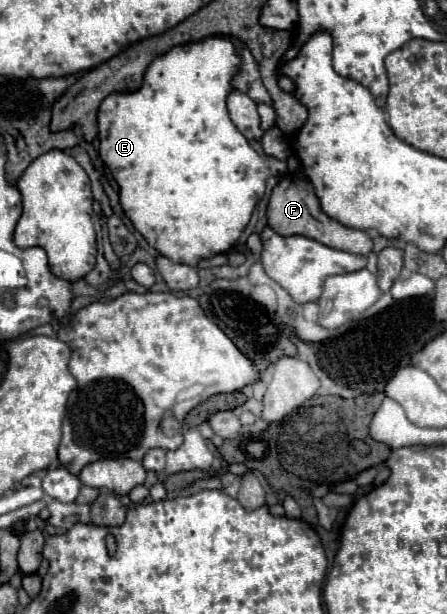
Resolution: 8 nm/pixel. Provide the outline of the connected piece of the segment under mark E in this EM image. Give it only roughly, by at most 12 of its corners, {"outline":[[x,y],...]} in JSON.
{"outline":[[239,47],[157,57],[99,107],[151,247],[227,253],[286,161],[229,119]]}

